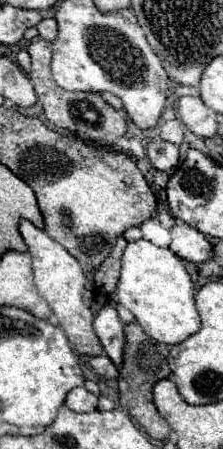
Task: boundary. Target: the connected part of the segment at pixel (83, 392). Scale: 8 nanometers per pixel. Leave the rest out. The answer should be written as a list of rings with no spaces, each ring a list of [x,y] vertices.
[[[75,387],[67,393],[65,405],[77,413],[87,413],[87,411],[97,409],[97,397],[93,393],[89,393],[85,387]]]

